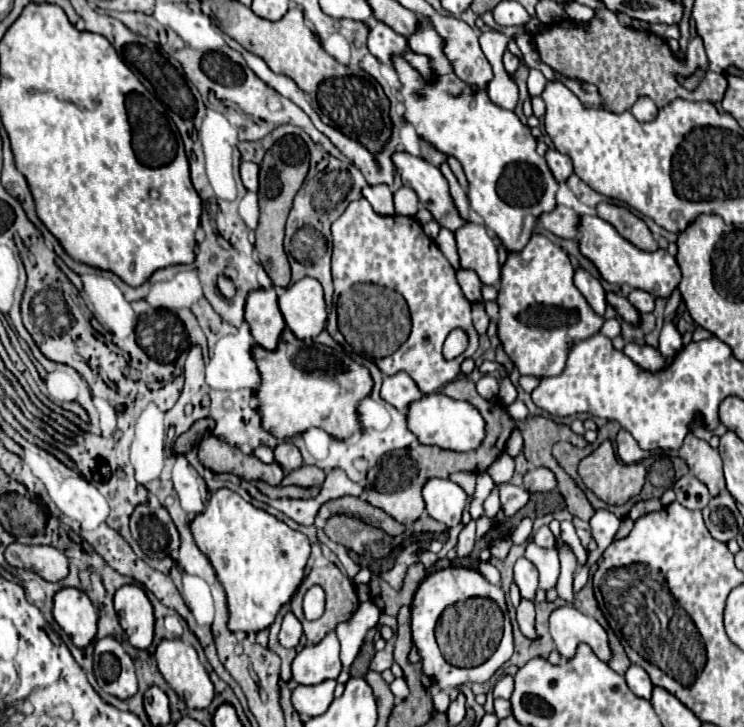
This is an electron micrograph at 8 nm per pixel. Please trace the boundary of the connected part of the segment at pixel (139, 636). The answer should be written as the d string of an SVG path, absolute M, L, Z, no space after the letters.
M128 584L114 594L114 608L120 616L128 642L138 650L148 650L154 638L152 604L142 588Z

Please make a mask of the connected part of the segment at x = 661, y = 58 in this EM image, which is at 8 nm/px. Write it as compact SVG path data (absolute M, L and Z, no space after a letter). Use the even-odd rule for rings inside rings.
M602 10L602 22L592 22L588 32L572 22L560 22L536 34L534 44L542 62L548 64L552 70L594 84L600 90L600 96L606 98L604 104L612 112L630 110L640 96L648 96L656 102L658 108L664 108L676 98L718 102L722 100L726 90L726 78L708 68L702 38L692 38L686 52L686 62L682 62L672 54L666 40L654 36L652 32L648 34L646 30L624 28L616 20L616 14L610 10ZM696 70L702 70L704 76L700 78L696 90L686 90L678 82L678 78L686 78L686 74L696 74Z

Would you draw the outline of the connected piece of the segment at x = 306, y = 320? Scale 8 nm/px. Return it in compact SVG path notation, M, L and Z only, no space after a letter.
M298 280L278 296L278 306L286 326L296 334L296 338L314 338L324 330L328 314L324 304L324 290L318 280Z

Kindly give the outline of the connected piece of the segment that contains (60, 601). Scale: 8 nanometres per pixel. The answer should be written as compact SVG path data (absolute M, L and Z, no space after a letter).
M62 588L54 596L54 620L84 650L96 636L96 610L90 598L76 588Z

